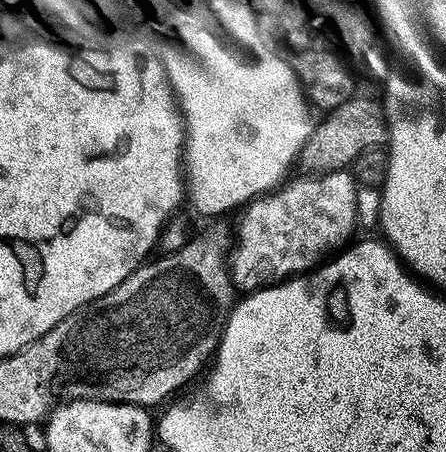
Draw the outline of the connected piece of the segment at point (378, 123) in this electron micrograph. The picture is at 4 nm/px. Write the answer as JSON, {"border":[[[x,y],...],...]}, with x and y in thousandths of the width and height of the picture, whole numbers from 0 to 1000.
{"border":[[[791,210],[780,223],[724,252],[726,270],[711,274],[693,296],[668,350],[675,385],[717,392],[726,383],[778,376],[812,334],[859,323],[870,310],[870,272],[861,263],[861,235],[834,215]]]}

